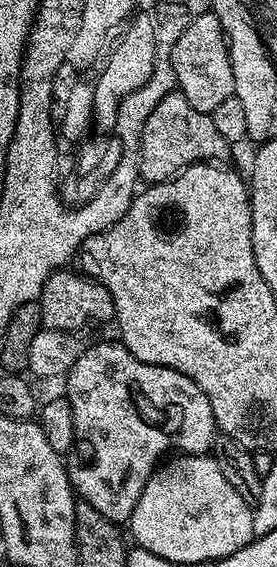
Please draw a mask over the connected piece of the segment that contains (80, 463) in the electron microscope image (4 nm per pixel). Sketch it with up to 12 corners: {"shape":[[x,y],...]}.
{"shape":[[121,341],[66,374],[81,501],[129,523],[161,454],[206,454],[208,396]]}

